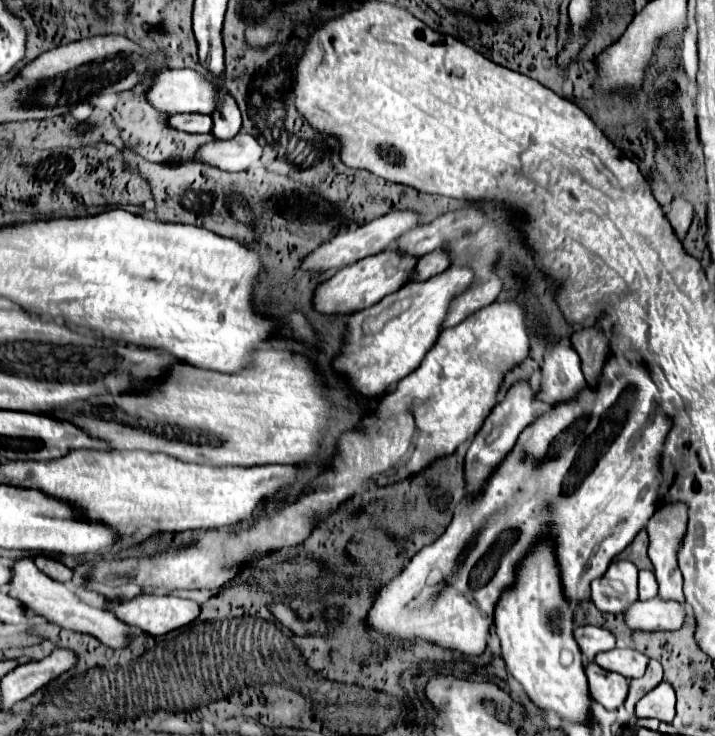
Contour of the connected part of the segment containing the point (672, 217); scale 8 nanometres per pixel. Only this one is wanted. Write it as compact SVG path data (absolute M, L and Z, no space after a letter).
M678 197L678 199L672 201L672 209L666 217L672 223L676 235L682 239L686 235L688 227L690 227L690 221L692 221L692 205L686 199Z

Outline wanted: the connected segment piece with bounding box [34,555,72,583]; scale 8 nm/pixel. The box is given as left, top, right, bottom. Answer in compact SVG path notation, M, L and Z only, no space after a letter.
M38 555L38 557L34 557L34 563L36 563L36 567L38 567L40 571L44 571L46 575L50 575L50 577L56 579L56 581L66 583L66 581L72 579L72 569L68 569L62 561L58 561L58 559L54 559L54 557L50 559L50 557Z

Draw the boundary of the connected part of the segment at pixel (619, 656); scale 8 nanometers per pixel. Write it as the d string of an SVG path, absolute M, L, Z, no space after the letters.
M610 649L610 651L598 653L594 661L606 671L614 671L624 675L626 679L634 679L644 675L650 659L644 653L634 649Z

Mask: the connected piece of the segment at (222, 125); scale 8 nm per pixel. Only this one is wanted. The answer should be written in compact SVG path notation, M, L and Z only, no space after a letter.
M230 93L220 95L216 111L212 111L212 135L216 139L232 139L242 127L240 111Z

